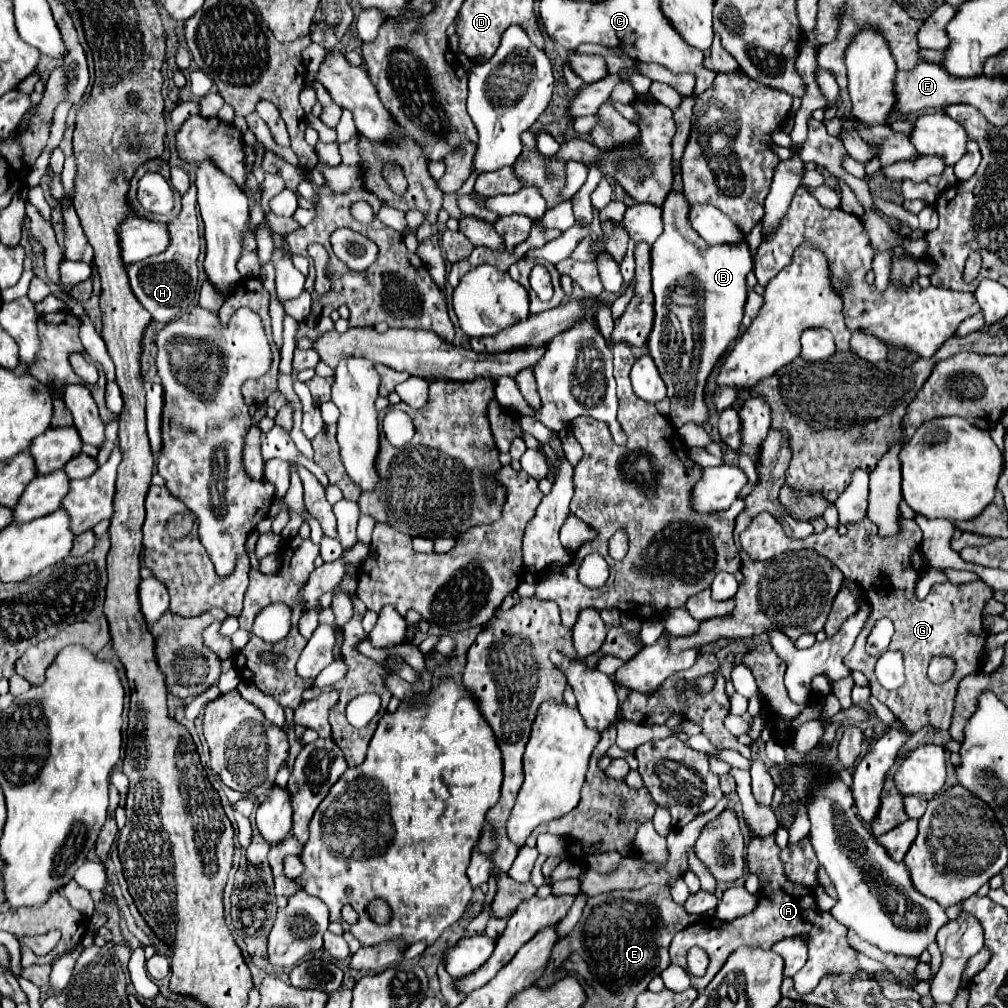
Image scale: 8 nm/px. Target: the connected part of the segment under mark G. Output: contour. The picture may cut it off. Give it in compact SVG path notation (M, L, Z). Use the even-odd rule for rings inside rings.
M755 517L749 523L749 527L741 533L739 543L741 549L751 557L751 559L769 559L773 555L779 555L783 551L799 551L799 549L813 549L819 555L827 557L831 563L835 563L843 575L847 575L851 581L855 581L865 599L871 603L873 611L859 633L859 639L855 641L853 649L847 653L843 663L849 669L861 671L869 683L871 683L871 693L885 703L905 725L911 735L921 731L923 727L931 725L935 731L945 731L951 725L951 715L955 709L955 695L957 695L957 683L961 677L969 673L981 671L981 663L985 657L985 641L987 641L987 631L983 629L983 605L985 601L993 595L991 587L987 587L983 581L973 581L967 584L954 584L947 580L944 583L937 583L931 587L927 599L919 601L915 597L915 585L921 575L911 565L913 553L921 545L921 529L913 519L899 519L901 531L899 535L891 535L883 539L877 535L877 527L871 523L871 519L863 519L863 523L855 523L855 527L849 527L847 535L837 535L835 529L827 527L819 535L809 535L807 539L791 539L783 531L755 531ZM871 535L871 543L865 543L865 537ZM873 587L883 595L881 599L873 599ZM889 617L895 623L895 635L891 639L891 649L903 651L907 657L907 673L905 673L905 683L903 689L897 691L887 691L873 675L875 661L871 661L871 655L865 653L865 639L869 635L869 625L875 623L875 619ZM933 655L947 655L953 657L957 663L955 679L943 683L941 687L933 685L927 679L927 667Z

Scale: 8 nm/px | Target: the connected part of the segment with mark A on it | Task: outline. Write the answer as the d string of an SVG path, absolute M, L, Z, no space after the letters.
M775 833L767 835L767 837L755 837L755 839L751 839L751 843L747 847L747 855L745 855L747 867L751 873L755 873L759 877L759 883L761 883L759 903L749 915L743 915L729 923L723 923L717 919L701 919L697 923L693 923L691 927L685 927L683 931L679 931L675 935L675 939L671 941L671 949L669 949L671 963L675 963L679 967L687 967L685 955L687 955L689 947L697 945L697 947L705 949L705 953L709 955L709 967L707 967L705 975L699 979L691 975L691 987L697 991L703 991L711 983L711 979L717 975L717 971L723 967L723 963L727 961L731 951L735 951L741 945L771 949L781 939L801 937L809 947L809 959L807 959L805 967L793 977L795 989L799 993L813 991L819 985L819 979L823 979L823 975L831 975L831 973L843 975L845 973L845 975L863 975L863 977L875 979L881 985L881 993L887 999L915 999L917 1001L919 999L917 991L905 989L885 977L871 975L859 967L857 951L847 943L847 929L841 923L837 923L829 911L819 911L813 889L787 879L779 851L781 849L775 843Z

